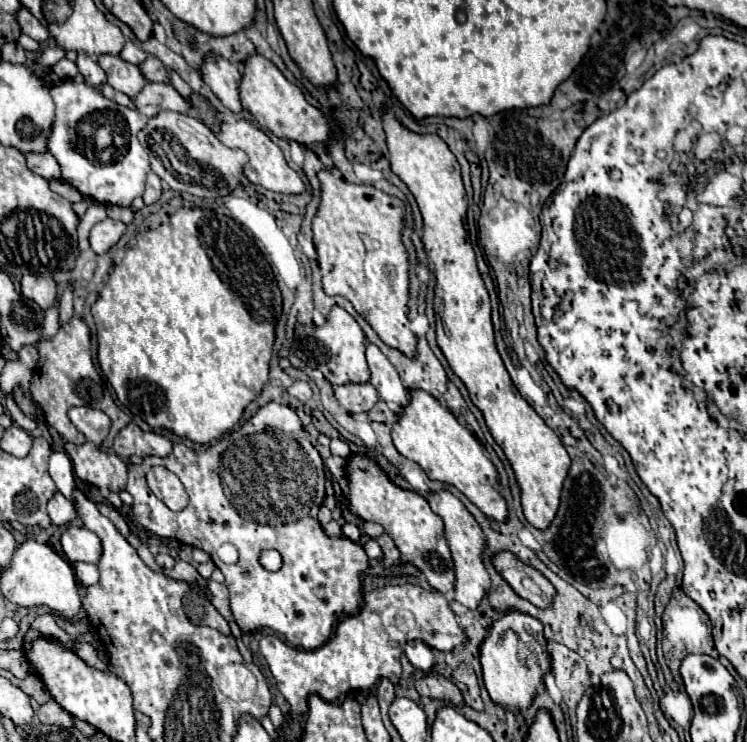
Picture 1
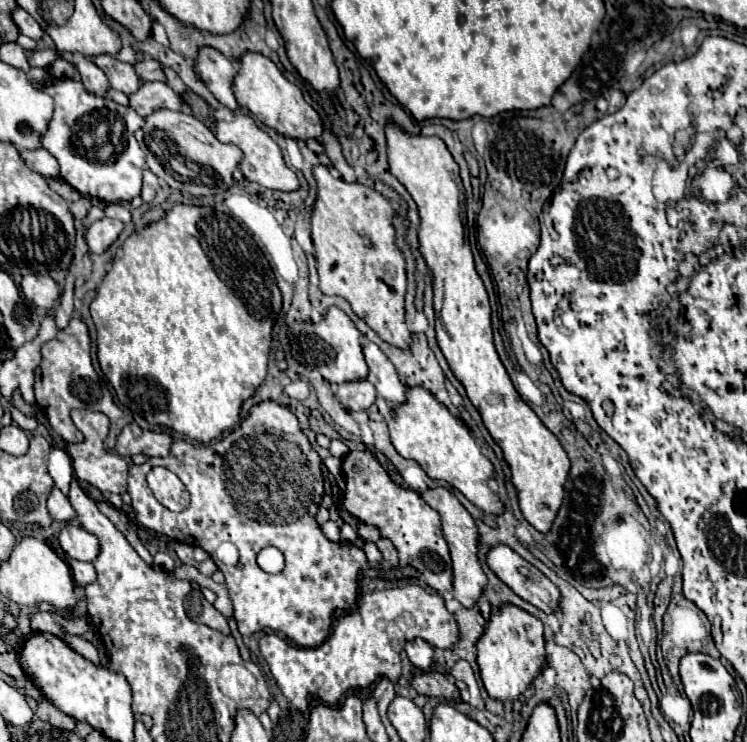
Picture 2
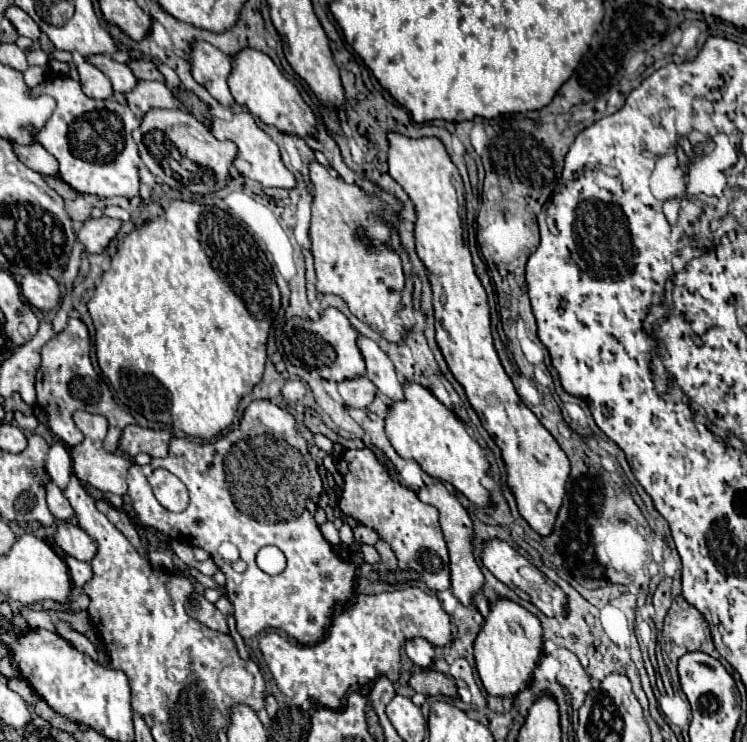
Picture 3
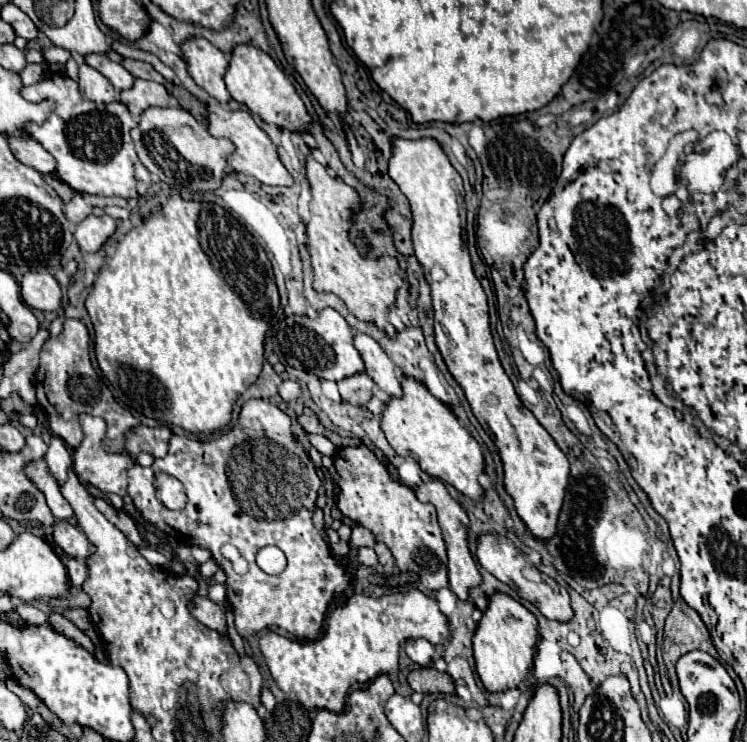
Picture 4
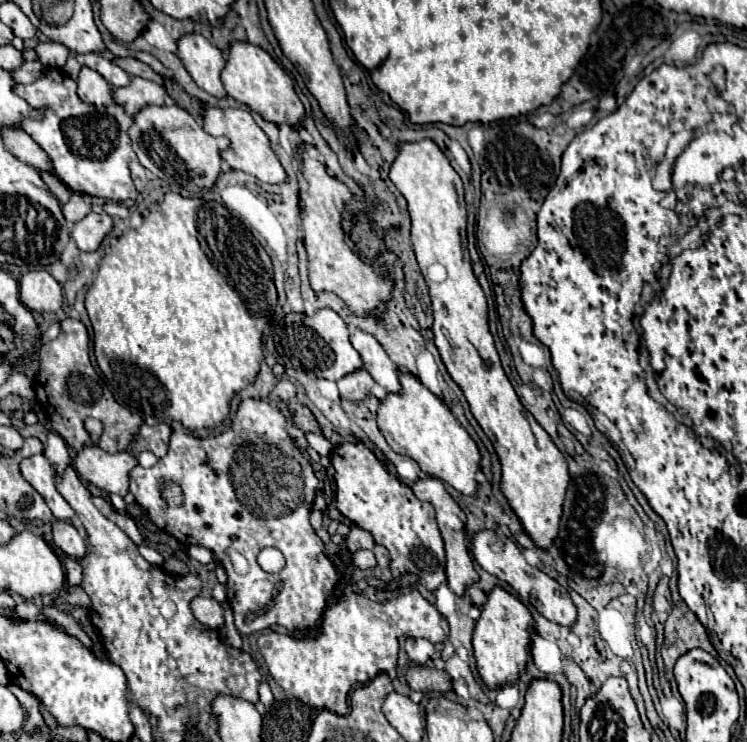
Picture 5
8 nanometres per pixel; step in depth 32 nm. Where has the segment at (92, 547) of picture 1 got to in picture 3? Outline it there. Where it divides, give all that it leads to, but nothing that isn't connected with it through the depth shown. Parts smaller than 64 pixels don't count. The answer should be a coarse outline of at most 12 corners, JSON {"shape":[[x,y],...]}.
{"shape":[[58,522],[56,544],[72,558],[88,562],[94,540],[76,524]]}

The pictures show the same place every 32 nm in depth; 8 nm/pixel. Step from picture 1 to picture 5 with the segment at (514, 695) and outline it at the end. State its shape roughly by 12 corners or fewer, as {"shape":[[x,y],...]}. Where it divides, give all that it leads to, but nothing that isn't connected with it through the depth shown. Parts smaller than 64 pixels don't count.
{"shape":[[502,586],[476,620],[478,674],[514,682],[530,650],[528,608]]}

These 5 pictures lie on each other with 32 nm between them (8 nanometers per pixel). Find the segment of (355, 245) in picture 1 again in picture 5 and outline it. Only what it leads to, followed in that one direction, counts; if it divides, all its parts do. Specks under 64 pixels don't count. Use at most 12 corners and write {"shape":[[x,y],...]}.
{"shape":[[304,146],[300,210],[308,280],[366,316],[390,296],[344,242],[350,190]]}

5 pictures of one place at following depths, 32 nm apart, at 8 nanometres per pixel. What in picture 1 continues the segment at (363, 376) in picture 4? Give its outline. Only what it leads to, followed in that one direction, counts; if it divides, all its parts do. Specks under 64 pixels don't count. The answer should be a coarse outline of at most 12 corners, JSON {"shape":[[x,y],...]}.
{"shape":[[370,382],[342,384],[336,400],[348,412],[368,412],[378,392]]}

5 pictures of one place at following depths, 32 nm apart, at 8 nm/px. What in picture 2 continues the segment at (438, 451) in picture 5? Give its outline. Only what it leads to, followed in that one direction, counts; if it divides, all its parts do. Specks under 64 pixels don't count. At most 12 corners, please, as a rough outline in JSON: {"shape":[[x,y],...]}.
{"shape":[[406,386],[388,422],[402,458],[484,512],[492,464],[428,390]]}

